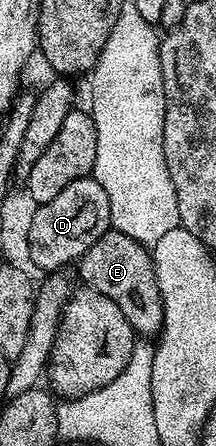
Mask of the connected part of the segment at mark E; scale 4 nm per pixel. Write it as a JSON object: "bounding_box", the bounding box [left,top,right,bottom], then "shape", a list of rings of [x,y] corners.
{"bounding_box":[78,229,164,337],"shape":[[[110,229],[88,252],[78,260],[80,267],[79,282],[85,287],[102,293],[102,297],[110,297],[118,309],[122,309],[126,321],[130,321],[133,331],[140,337],[152,337],[164,324],[162,313],[162,297],[156,280],[156,270],[152,260],[152,252],[147,246],[134,237],[126,237],[126,233]]]}

